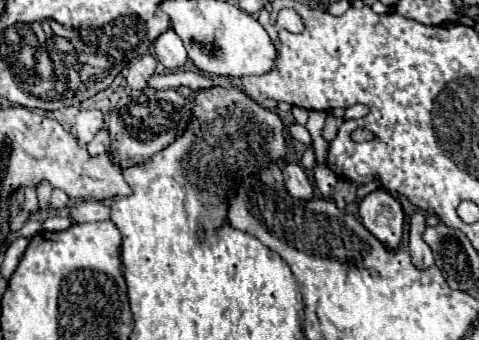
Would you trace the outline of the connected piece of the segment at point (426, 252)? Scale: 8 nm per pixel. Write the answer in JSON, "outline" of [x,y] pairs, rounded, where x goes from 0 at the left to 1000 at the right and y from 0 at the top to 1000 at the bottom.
{"outline":[[[862,629],[858,635],[858,659],[854,659],[854,729],[858,729],[858,759],[862,776],[875,788],[896,788],[908,776],[904,741],[891,724],[891,712],[883,706],[883,682],[887,682],[887,635],[883,629]]]}

